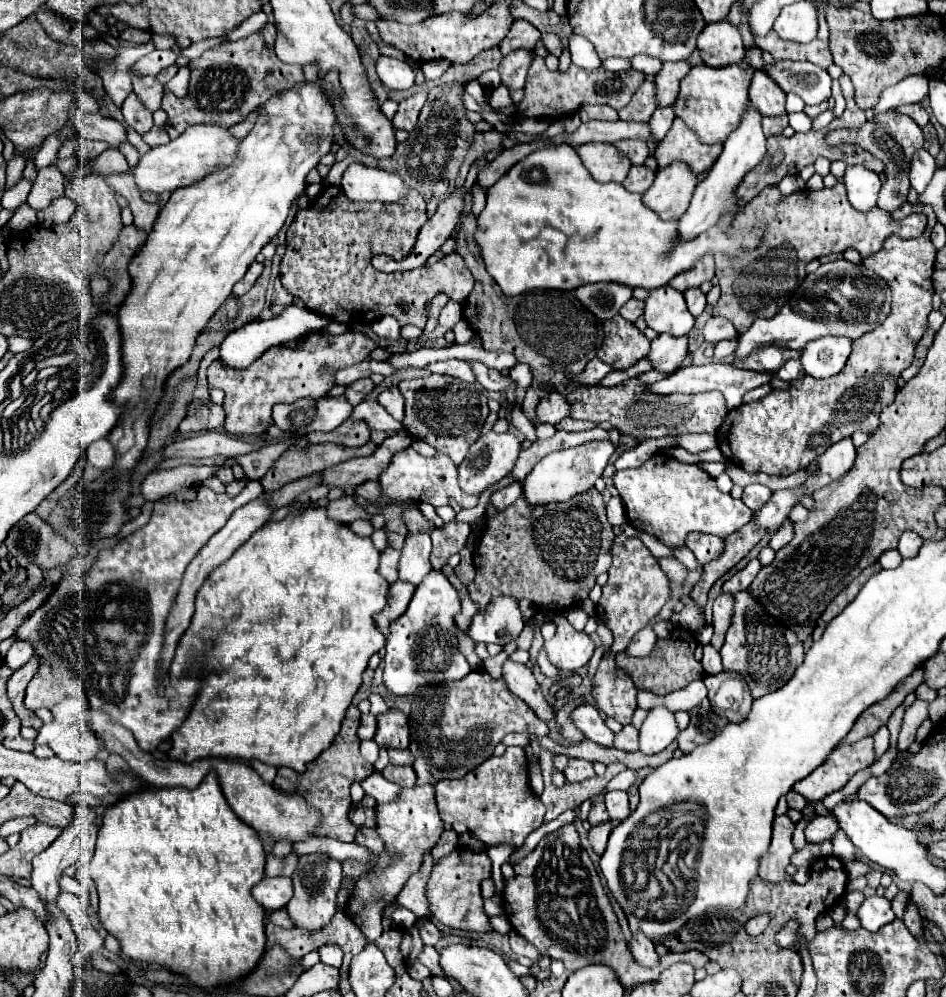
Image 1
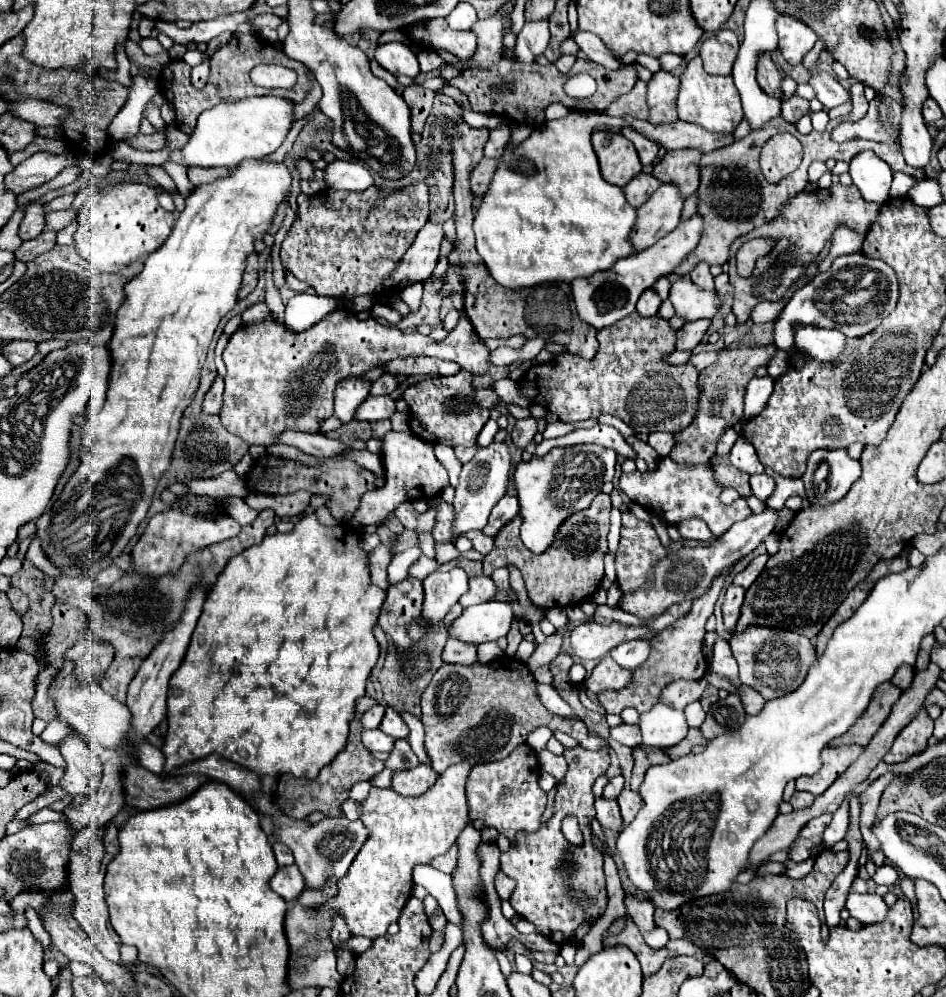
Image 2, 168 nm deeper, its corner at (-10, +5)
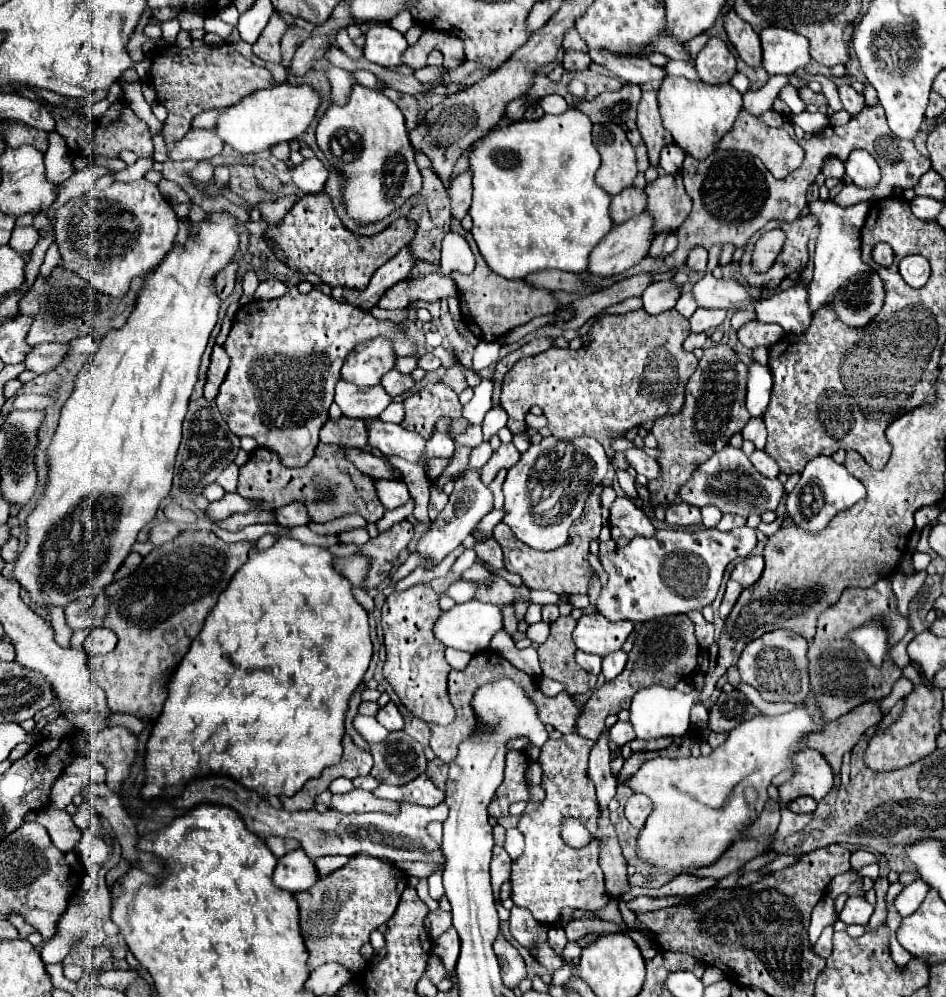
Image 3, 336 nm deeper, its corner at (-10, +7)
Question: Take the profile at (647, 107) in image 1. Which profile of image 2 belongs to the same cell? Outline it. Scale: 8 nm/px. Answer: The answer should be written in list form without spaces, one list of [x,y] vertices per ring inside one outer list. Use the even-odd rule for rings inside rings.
[[[637,81],[633,91],[621,95],[619,99],[615,99],[607,109],[605,115],[609,117],[633,117],[633,119],[647,119],[647,103],[645,103],[645,91],[647,91],[647,83]]]

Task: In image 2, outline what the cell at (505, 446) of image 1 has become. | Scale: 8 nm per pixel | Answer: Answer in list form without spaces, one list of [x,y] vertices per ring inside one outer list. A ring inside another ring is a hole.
[[[491,443],[487,447],[481,447],[477,455],[463,465],[459,475],[459,485],[455,489],[455,521],[453,521],[453,537],[461,537],[471,529],[483,529],[487,523],[487,517],[491,509],[497,505],[497,501],[505,495],[507,483],[509,483],[509,447],[507,443]]]

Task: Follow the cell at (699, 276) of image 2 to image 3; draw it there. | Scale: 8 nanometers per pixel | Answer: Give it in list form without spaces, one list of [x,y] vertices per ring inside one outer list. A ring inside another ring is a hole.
[[[695,247],[689,253],[687,265],[691,267],[691,271],[705,271],[707,269],[707,251],[703,247]]]

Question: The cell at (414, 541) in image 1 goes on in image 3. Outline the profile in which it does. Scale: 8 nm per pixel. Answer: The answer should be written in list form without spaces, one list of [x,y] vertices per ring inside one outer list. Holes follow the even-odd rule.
[[[375,481],[377,487],[377,495],[383,503],[385,509],[397,509],[399,505],[407,503],[407,485],[403,481]]]

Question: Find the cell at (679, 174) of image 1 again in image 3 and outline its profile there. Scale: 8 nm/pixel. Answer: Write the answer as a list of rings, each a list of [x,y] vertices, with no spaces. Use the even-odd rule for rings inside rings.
[[[639,213],[639,217],[633,217],[621,225],[615,225],[611,229],[609,235],[603,237],[603,241],[593,249],[591,257],[589,257],[589,273],[597,275],[597,277],[611,277],[611,275],[619,275],[625,269],[633,267],[635,263],[639,263],[643,257],[647,257],[651,241],[655,237],[653,231],[653,215],[651,213]]]

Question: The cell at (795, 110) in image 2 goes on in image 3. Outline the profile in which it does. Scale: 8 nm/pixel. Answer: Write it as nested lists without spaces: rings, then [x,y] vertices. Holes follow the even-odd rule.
[[[801,87],[799,89],[799,97],[801,97],[801,101],[805,105],[817,105],[817,107],[821,107],[821,105],[827,103],[825,97],[823,97],[823,93],[813,93],[809,87]]]

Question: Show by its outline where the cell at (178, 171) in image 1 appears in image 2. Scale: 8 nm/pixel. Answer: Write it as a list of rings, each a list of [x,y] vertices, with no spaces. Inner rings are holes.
[[[247,97],[235,103],[219,103],[199,115],[189,143],[181,149],[189,167],[235,167],[245,159],[263,159],[271,155],[291,131],[295,121],[293,101],[283,97]]]

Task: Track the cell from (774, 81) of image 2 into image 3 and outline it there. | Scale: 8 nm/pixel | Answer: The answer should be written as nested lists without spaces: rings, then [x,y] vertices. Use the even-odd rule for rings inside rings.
[[[729,11],[725,15],[725,31],[727,31],[731,43],[735,45],[739,57],[749,67],[761,65],[761,39],[749,23],[745,23],[743,19],[737,17],[735,11]]]

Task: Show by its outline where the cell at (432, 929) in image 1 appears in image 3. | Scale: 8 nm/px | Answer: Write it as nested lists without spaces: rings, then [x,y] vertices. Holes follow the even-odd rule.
[[[453,927],[447,929],[439,939],[433,941],[433,953],[441,959],[445,971],[447,971],[447,979],[451,979],[451,973],[453,973],[453,969],[457,965],[457,957],[459,957],[459,937]]]

